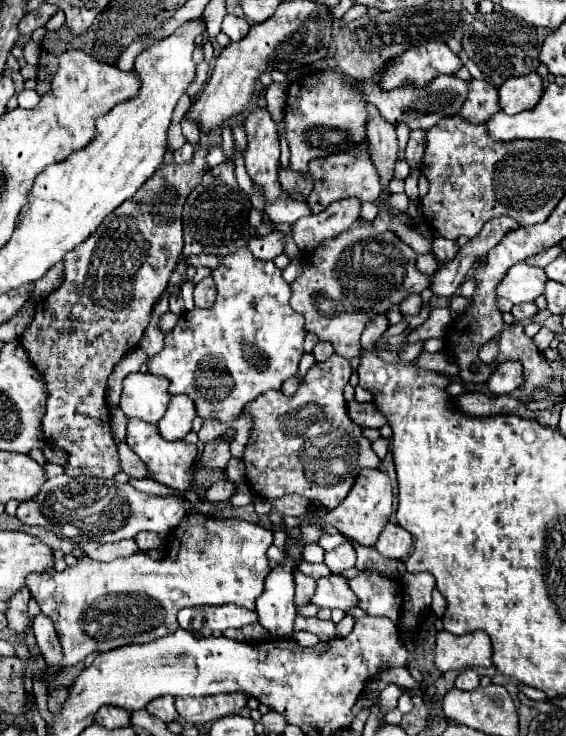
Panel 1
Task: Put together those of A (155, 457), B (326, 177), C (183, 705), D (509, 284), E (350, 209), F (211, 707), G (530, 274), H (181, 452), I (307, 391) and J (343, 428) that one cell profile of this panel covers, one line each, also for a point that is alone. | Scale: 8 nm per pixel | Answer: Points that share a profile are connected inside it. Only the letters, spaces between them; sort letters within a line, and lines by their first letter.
A H
B
C F
D G
E
I J

